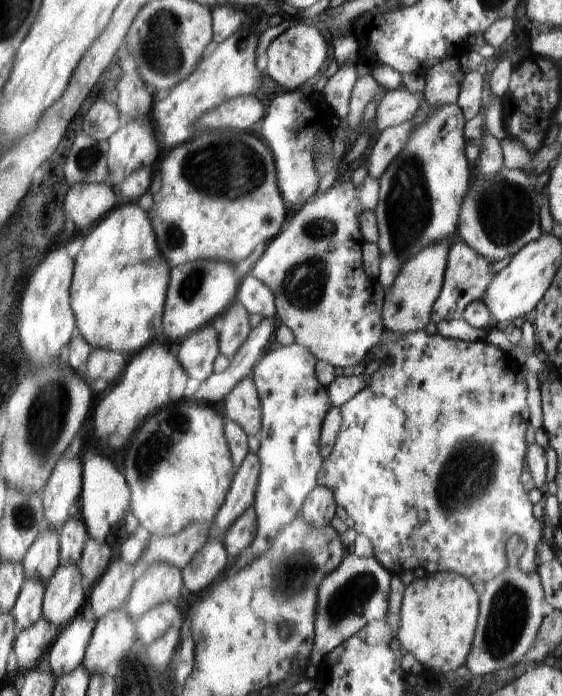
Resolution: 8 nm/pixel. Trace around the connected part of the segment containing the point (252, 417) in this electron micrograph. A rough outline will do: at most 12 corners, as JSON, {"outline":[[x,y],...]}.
{"outline":[[252,375],[224,399],[224,414],[248,435],[262,432],[262,396]]}

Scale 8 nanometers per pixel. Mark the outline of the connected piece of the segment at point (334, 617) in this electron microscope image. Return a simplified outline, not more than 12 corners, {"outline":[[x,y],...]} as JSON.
{"outline":[[348,553],[318,586],[310,665],[386,616],[390,572]]}

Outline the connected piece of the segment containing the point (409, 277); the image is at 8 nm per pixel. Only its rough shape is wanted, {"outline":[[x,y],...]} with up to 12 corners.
{"outline":[[449,242],[428,246],[385,292],[383,325],[426,328],[442,292]]}

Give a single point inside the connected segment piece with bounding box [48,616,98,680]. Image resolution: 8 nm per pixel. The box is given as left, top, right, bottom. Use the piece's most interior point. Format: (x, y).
(68, 654)

